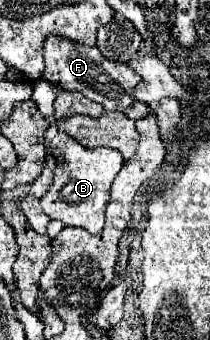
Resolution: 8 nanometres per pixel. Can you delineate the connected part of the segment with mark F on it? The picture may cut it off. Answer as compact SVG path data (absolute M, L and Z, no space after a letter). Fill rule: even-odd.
M48 36L44 44L44 60L44 80L48 80L54 86L58 84L60 88L70 92L82 92L88 100L102 104L104 110L126 110L134 102L132 90L138 82L138 74L128 64L106 60L98 46L82 46L62 36Z

